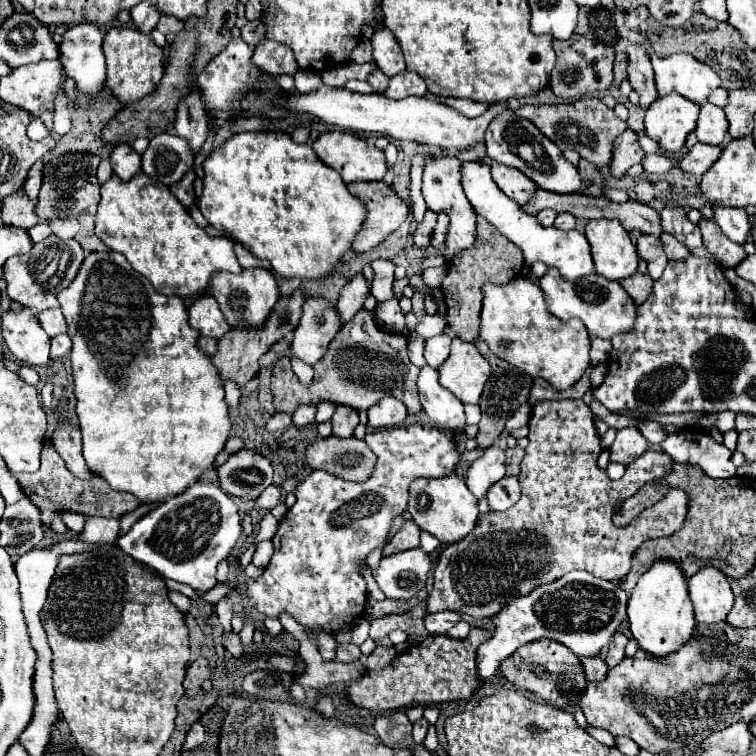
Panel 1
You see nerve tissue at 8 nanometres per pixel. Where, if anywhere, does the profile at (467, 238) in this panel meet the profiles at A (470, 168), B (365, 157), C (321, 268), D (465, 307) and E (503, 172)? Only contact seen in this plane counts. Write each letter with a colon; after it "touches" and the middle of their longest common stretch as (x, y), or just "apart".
A: touches (464, 191)
B: apart
C: apart
D: touches (472, 245)
E: apart

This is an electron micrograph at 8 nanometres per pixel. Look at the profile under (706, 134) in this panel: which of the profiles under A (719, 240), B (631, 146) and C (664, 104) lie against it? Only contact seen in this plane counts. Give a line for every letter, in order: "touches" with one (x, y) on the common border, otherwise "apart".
A: apart
B: apart
C: touches (697, 117)

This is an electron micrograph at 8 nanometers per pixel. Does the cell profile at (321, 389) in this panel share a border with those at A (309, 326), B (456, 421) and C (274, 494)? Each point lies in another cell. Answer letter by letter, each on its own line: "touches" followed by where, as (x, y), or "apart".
A: touches (328, 346)
B: touches (418, 392)
C: apart

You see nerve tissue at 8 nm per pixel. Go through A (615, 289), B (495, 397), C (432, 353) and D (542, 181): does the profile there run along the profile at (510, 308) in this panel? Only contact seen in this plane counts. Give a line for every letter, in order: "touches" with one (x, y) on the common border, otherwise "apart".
A: touches (557, 316)
B: touches (511, 364)
C: apart
D: apart

